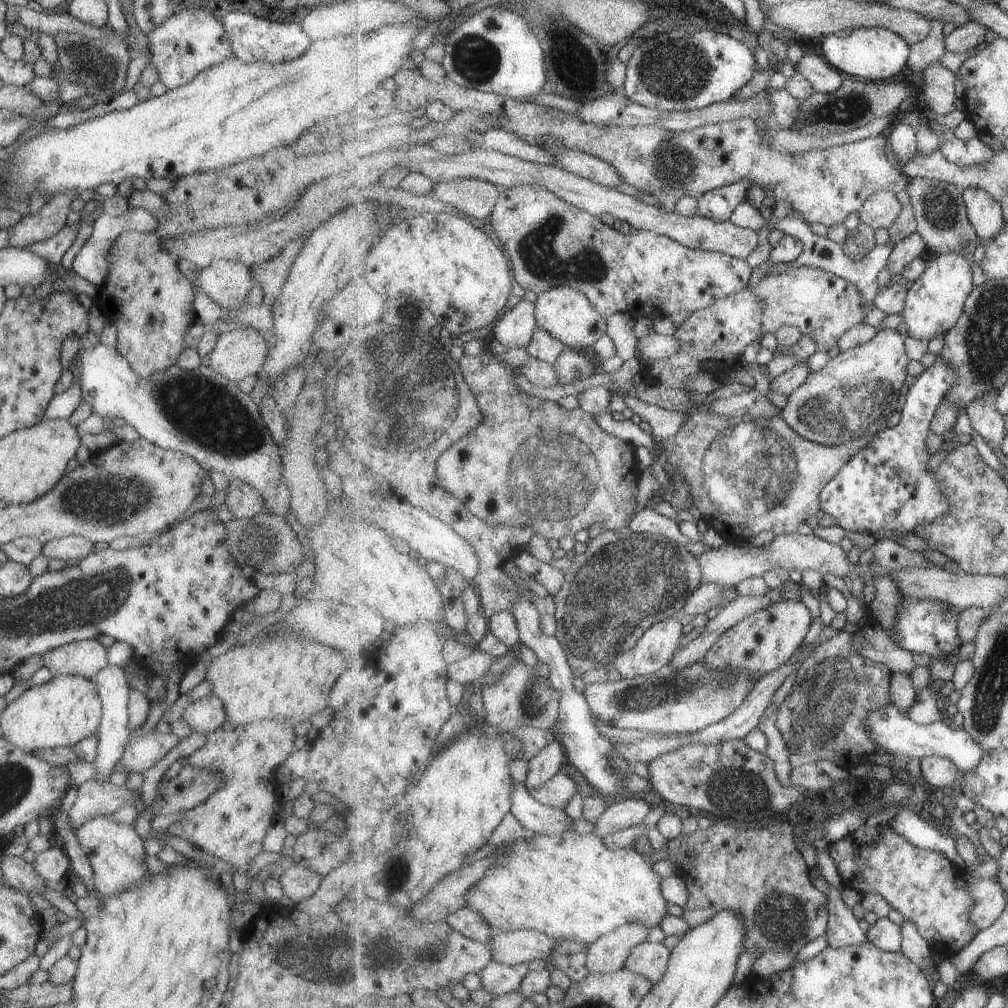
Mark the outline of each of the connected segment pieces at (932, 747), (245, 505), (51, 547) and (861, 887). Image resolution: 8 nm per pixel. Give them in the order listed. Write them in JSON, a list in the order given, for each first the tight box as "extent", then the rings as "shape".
[{"extent":[869,703,985,772],"shape":[[[896,703],[884,705],[869,716],[869,731],[879,748],[896,756],[909,756],[911,759],[926,757],[948,757],[965,772],[973,771],[985,757],[985,748],[964,728],[956,727],[946,721],[938,721],[929,725],[920,724]]]},{"extent":[224,478,267,519],"shape":[[[231,478],[228,488],[224,507],[233,512],[234,518],[247,519],[267,510],[263,496],[247,482]]]},{"extent":[41,535,95,560],"shape":[[[68,535],[43,544],[41,553],[46,558],[60,558],[60,560],[82,560],[94,552],[95,543],[78,535]]]},{"extent":[830,825,981,959],"shape":[[[864,825],[849,837],[831,844],[830,855],[836,862],[845,886],[855,888],[864,895],[868,892],[882,894],[892,908],[903,914],[902,919],[910,919],[919,924],[920,932],[934,950],[943,954],[946,959],[953,958],[969,947],[981,934],[981,928],[971,919],[976,901],[968,888],[969,882],[962,868],[945,854],[912,844],[892,825],[880,825],[875,828]]]}]

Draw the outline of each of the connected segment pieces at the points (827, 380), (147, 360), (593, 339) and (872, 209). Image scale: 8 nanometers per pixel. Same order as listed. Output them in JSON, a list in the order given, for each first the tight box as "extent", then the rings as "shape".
[{"extent":[783,329,910,446],"shape":[[[882,329],[868,344],[841,351],[828,366],[813,372],[807,383],[791,395],[783,410],[788,424],[811,441],[836,446],[862,437],[874,437],[886,429],[890,416],[900,408],[908,380],[910,356],[904,334]]]},{"extent":[101,231,198,377],"shape":[[[124,231],[113,242],[107,260],[108,276],[101,285],[110,296],[110,308],[106,312],[110,312],[108,321],[113,321],[117,328],[118,352],[141,377],[176,365],[178,356],[187,347],[186,333],[198,320],[193,305],[196,287],[178,269],[178,258],[163,248],[156,232]]]},{"extent":[536,285,609,351],"shape":[[[566,285],[551,288],[539,295],[536,303],[540,328],[563,340],[568,349],[591,351],[600,338],[609,334],[609,319],[602,316],[590,297],[577,288]]]},{"extent":[859,189,904,229],"shape":[[[884,189],[873,194],[859,210],[862,222],[878,228],[889,229],[902,214],[904,205],[898,198],[898,193]]]}]

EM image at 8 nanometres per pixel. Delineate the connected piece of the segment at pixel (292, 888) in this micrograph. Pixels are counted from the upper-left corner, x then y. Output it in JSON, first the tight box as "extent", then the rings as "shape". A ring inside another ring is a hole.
{"extent":[279,865,323,903],"shape":[[[294,865],[283,870],[279,881],[284,894],[298,903],[306,898],[310,898],[322,882],[323,876],[311,868]]]}

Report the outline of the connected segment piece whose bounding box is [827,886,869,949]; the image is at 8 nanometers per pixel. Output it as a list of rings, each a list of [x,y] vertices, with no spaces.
[[[831,886],[830,910],[831,919],[829,922],[829,944],[834,948],[858,946],[869,940],[868,932],[860,926],[860,920],[845,901],[844,891]]]

